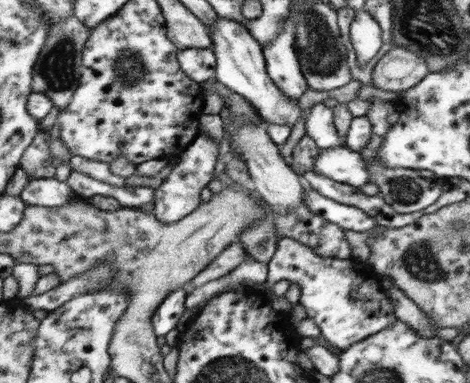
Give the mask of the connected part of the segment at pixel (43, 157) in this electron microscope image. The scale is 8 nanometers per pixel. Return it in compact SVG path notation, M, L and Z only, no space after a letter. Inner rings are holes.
M41 130L34 137L33 143L26 148L22 155L20 165L29 175L29 180L54 177L55 169L64 162L54 158L49 154L49 133L47 130ZM51 162L49 166L45 163Z

